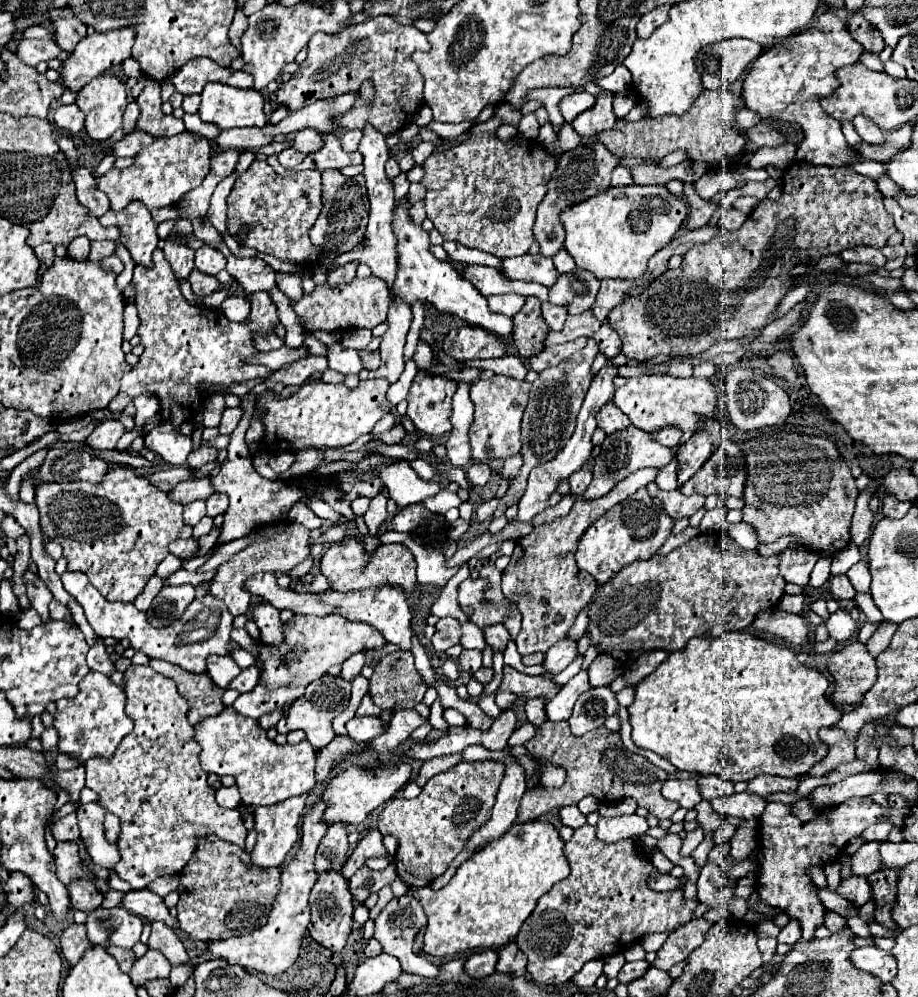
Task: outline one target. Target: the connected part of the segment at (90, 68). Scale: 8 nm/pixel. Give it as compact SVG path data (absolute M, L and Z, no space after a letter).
M121 28L121 30L111 30L107 34L99 34L93 32L89 36L85 36L77 48L71 52L71 56L67 60L63 60L61 64L61 84L71 90L77 92L81 88L81 84L87 84L89 80L93 80L95 76L101 76L109 66L117 66L123 60L127 60L131 56L131 46L133 46L133 38L135 32L131 28Z

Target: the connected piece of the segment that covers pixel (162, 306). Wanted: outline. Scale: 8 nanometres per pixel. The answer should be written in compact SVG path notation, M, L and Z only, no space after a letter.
M159 248L153 252L151 268L141 264L135 266L131 284L135 288L135 306L141 320L137 334L145 350L131 372L123 376L119 392L129 398L153 396L159 400L161 422L143 436L145 448L159 454L169 464L183 466L187 454L191 452L191 436L183 436L179 428L201 412L203 402L211 394L229 394L227 390L215 390L213 386L263 380L269 374L265 366L249 364L247 358L257 352L253 336L273 332L279 322L277 306L267 292L249 294L249 318L245 322L231 322L219 308L189 304L183 298L177 278Z

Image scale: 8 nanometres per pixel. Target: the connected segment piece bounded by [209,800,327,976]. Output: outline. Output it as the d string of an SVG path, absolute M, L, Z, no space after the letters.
M319 800L303 818L301 848L281 872L281 892L277 894L277 898L273 902L269 922L263 928L259 928L247 936L213 942L209 946L209 950L217 958L225 958L229 964L239 964L245 970L259 970L269 976L277 976L295 964L295 960L299 956L301 940L303 940L303 936L307 932L307 924L309 924L309 900L307 898L309 898L309 892L311 892L311 888L315 884L315 876L317 876L315 866L313 866L313 856L315 856L315 848L319 846L319 840L323 838L323 834L327 830L327 826L321 822L323 808L325 808L325 804L323 804L323 800Z

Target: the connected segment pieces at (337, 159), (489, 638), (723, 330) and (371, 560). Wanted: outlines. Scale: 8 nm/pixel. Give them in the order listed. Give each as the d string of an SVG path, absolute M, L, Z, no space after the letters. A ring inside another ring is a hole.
M323 134L323 148L317 152L307 154L307 158L295 166L295 172L299 170L327 170L327 168L345 168L361 164L359 152L345 152L341 148L337 134Z
M491 624L483 628L483 636L485 642L493 648L493 650L505 650L505 644L509 640L509 632L503 624Z
M795 162L783 172L781 182L783 194L779 200L761 200L739 230L721 228L711 242L691 248L677 270L667 270L657 276L639 296L623 296L623 302L607 314L607 322L623 342L621 352L629 360L647 360L659 354L697 356L709 350L715 342L743 338L771 320L779 300L785 296L781 286L791 282L791 266L801 264L805 258L839 254L841 250L859 244L883 248L889 236L897 232L893 218L885 210L883 194L879 192L875 180L857 174L851 168Z
M357 536L343 538L341 542L331 544L321 558L321 574L329 580L331 590L337 592L359 592L377 586L397 586L403 592L411 594L417 588L415 568L417 568L415 556L411 556L411 550L405 544L391 544L391 546L383 544L369 554L361 538Z

